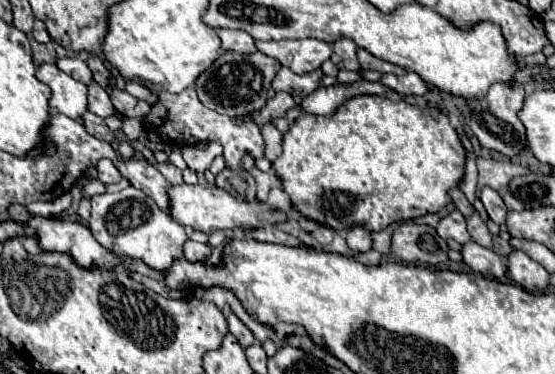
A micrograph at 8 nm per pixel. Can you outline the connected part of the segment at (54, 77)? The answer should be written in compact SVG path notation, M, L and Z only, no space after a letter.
M41 64L37 68L37 78L51 86L49 106L69 118L81 118L87 110L87 86L73 80L69 74L61 72L55 64Z

